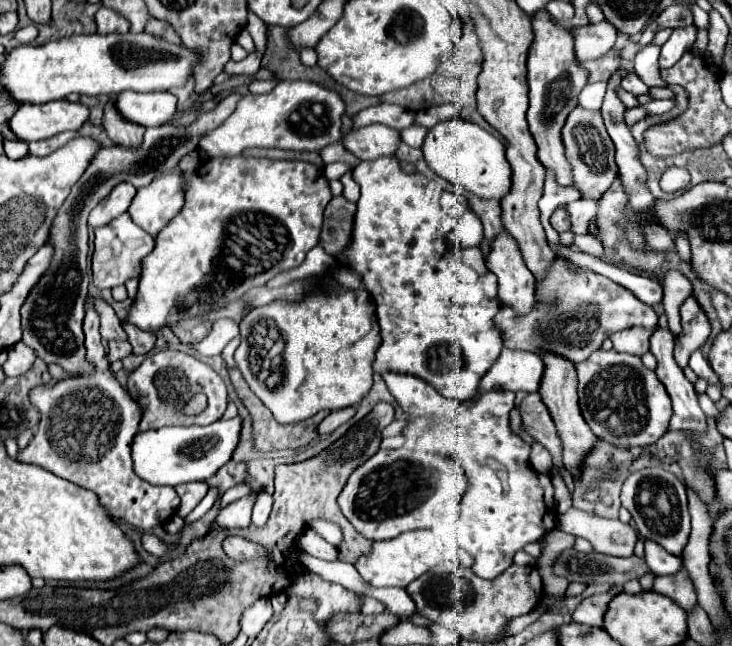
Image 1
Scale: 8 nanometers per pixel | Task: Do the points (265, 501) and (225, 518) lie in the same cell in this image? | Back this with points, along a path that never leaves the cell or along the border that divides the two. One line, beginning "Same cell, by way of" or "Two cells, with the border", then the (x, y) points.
Two cells, with the border (252, 523), (252, 511), (255, 502), (257, 501), (258, 495), (260, 494), (260, 491)

